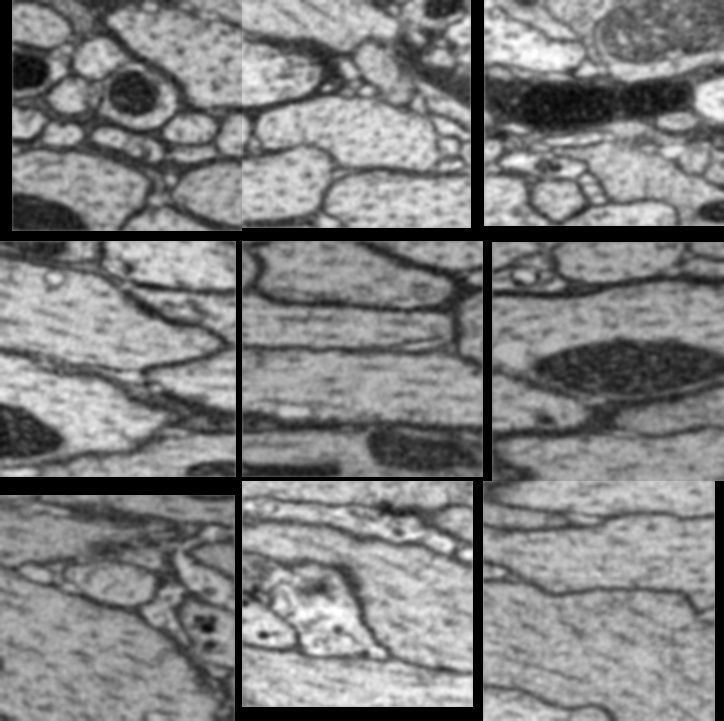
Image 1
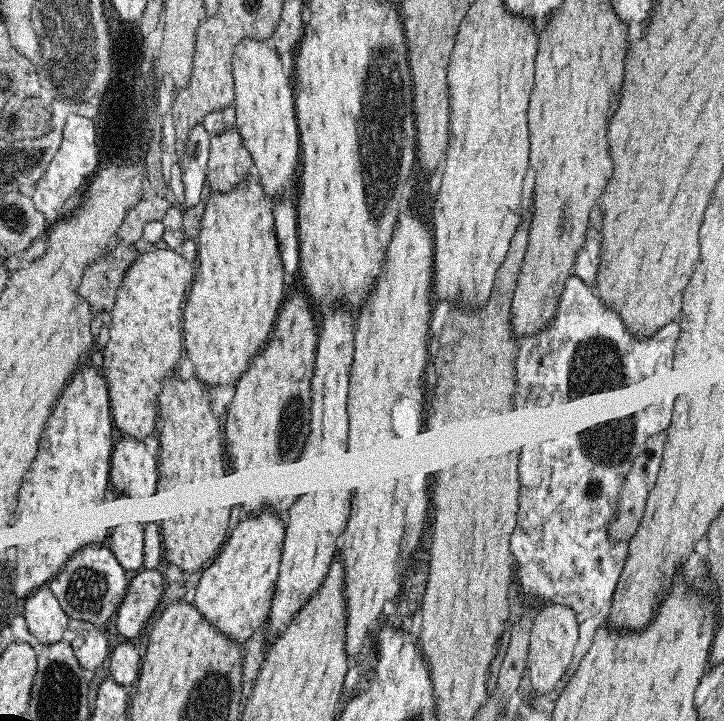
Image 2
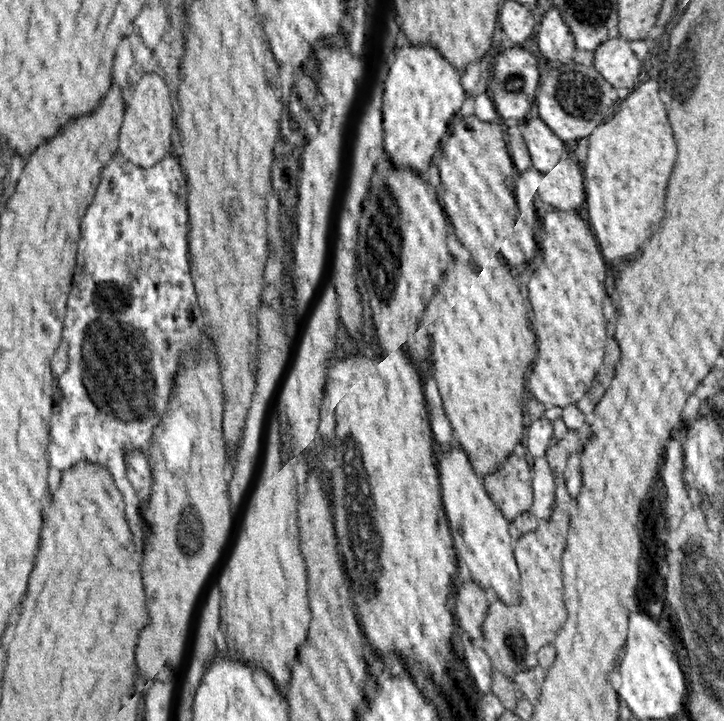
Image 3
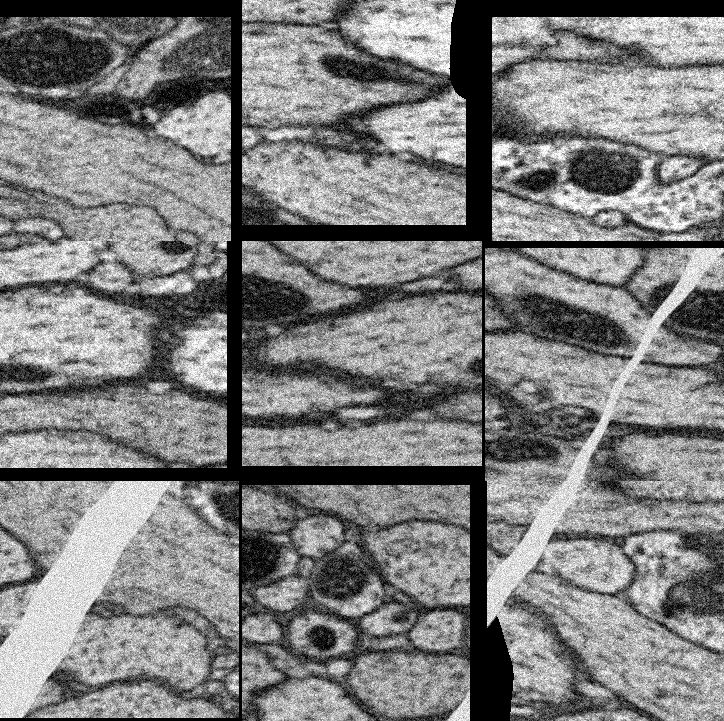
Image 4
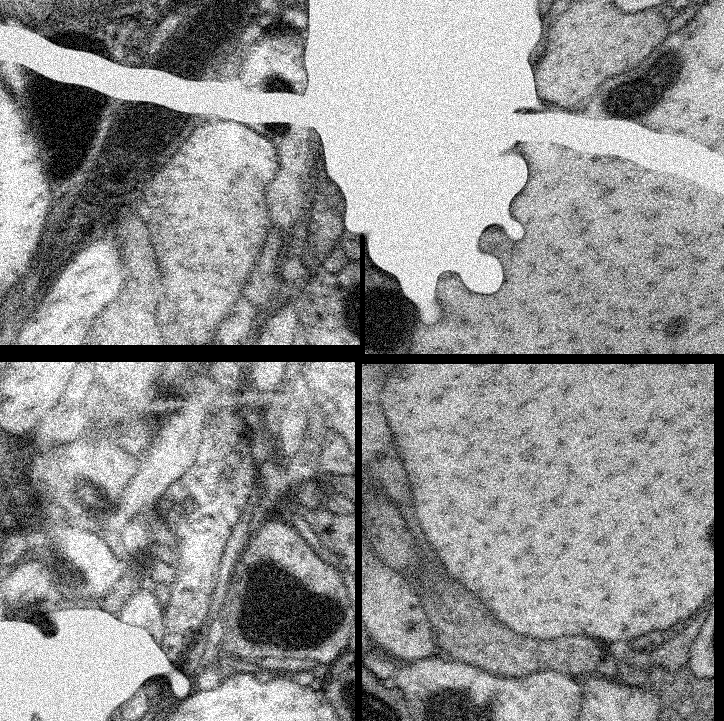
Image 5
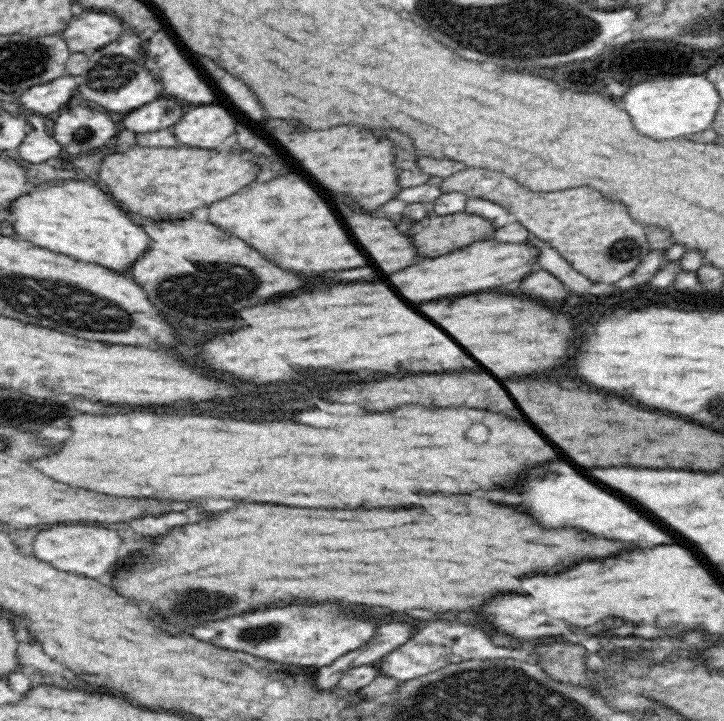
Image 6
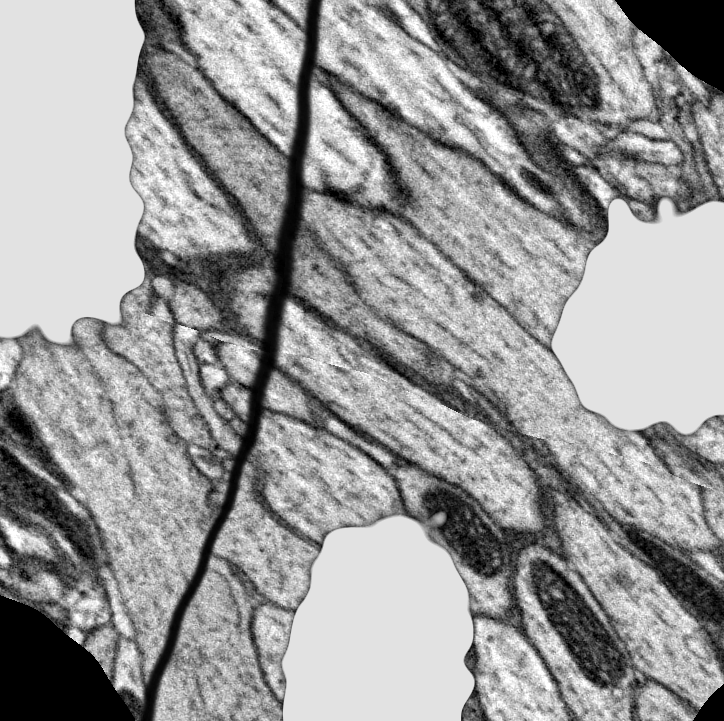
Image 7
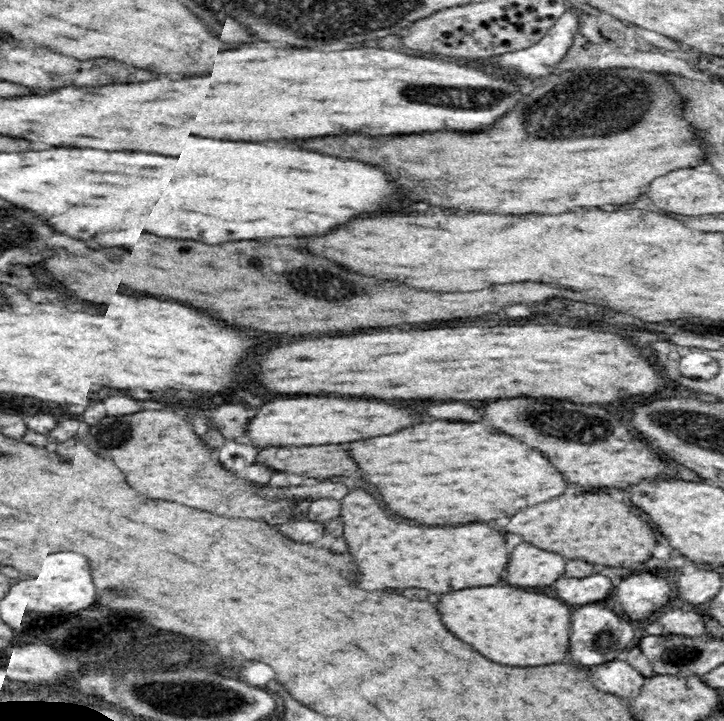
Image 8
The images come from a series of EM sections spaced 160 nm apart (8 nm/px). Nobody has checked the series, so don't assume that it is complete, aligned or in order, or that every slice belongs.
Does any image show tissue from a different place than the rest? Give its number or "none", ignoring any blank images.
5

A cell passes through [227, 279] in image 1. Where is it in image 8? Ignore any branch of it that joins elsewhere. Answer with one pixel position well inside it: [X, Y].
[710, 526]

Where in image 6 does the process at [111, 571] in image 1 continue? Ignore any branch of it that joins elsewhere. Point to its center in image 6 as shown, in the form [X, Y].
[91, 552]

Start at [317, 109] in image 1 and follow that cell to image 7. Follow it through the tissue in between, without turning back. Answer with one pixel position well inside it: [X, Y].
[290, 571]

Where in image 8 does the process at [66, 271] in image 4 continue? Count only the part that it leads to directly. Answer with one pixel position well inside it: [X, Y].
[287, 421]

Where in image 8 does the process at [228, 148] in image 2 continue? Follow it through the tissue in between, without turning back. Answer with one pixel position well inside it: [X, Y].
[318, 460]

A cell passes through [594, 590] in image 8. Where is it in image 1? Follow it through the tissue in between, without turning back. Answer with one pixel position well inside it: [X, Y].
[185, 129]

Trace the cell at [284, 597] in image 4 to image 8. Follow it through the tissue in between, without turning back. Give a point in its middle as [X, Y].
[676, 622]

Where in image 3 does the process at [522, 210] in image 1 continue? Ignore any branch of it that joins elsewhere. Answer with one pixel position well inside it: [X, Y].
[482, 342]

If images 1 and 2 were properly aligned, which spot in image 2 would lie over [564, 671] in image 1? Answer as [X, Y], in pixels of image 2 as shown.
[681, 152]

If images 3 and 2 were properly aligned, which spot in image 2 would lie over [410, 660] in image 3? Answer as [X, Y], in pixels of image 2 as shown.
[359, 33]

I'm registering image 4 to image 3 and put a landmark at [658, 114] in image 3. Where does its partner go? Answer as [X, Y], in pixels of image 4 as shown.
[388, 527]

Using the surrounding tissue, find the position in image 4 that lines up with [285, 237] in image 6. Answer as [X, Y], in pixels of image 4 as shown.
[302, 255]

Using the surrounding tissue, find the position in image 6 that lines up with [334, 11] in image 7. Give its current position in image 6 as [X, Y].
[592, 600]

